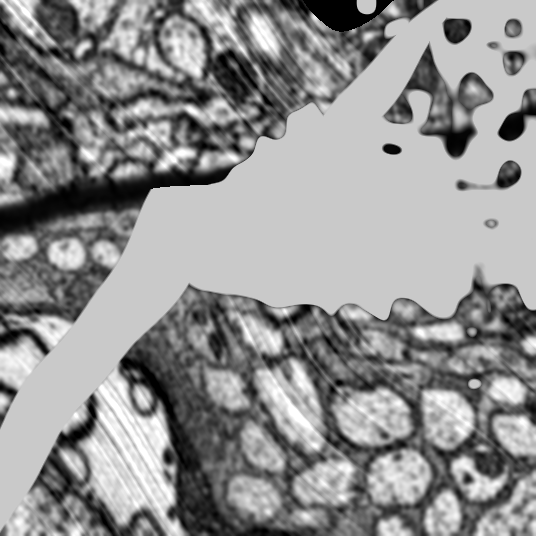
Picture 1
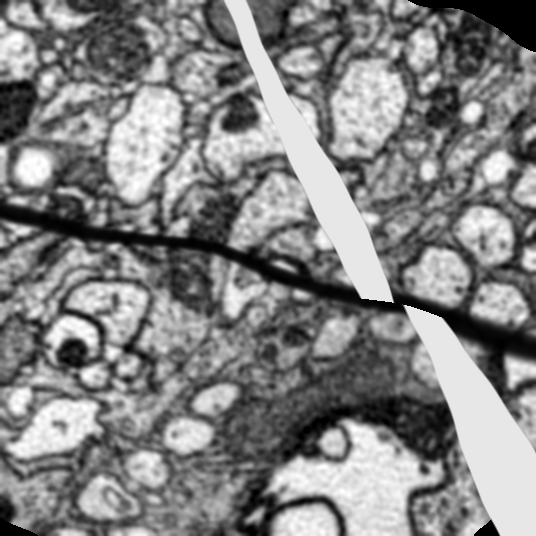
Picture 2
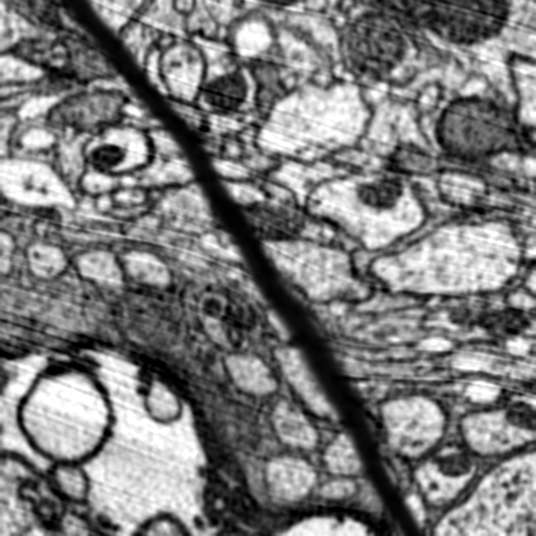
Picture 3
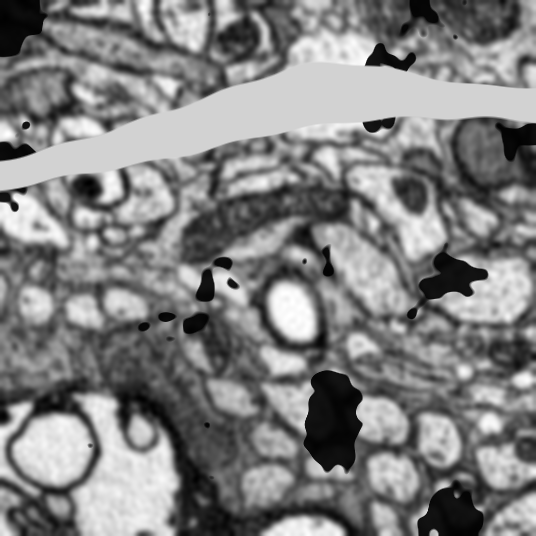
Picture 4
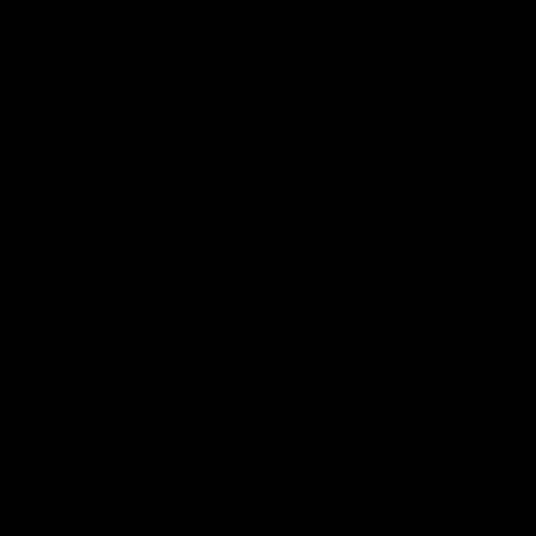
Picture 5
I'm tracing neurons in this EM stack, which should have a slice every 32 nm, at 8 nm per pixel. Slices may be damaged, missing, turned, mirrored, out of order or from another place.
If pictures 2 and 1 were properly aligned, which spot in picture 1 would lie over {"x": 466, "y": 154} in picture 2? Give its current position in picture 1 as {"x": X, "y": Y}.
{"x": 495, "y": 358}

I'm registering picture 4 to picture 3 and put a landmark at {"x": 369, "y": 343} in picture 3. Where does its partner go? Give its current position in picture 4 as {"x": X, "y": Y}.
{"x": 419, "y": 362}

